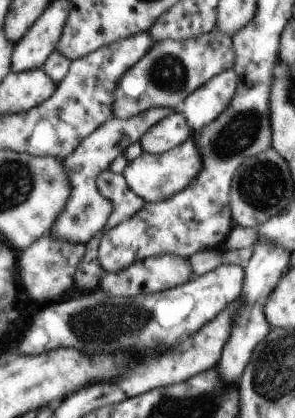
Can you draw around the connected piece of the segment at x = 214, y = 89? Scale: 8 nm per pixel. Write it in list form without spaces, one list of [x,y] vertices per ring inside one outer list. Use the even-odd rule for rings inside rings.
[[[228,69],[213,76],[186,97],[179,111],[186,117],[193,131],[199,131],[205,125],[213,123],[229,107],[237,91],[237,83],[239,78],[235,70]]]

